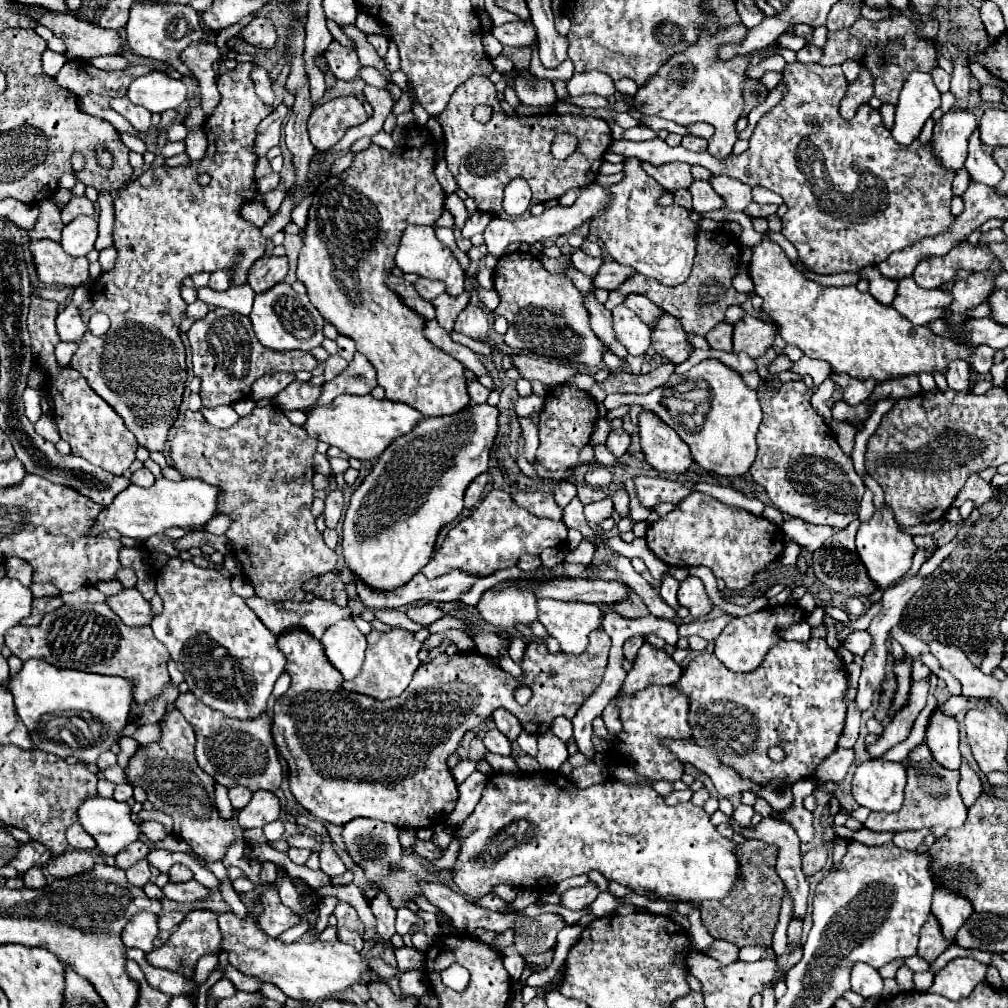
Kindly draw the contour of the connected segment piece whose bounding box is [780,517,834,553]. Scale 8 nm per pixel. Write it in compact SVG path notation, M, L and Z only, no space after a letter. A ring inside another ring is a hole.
M798 517L786 519L782 523L782 533L786 539L798 543L802 549L814 553L816 549L820 549L820 545L824 545L824 541L834 533L832 527L822 527L822 525L812 525L806 521L800 521Z

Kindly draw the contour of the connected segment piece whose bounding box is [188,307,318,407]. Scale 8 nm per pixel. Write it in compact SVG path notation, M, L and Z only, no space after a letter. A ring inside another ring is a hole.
M216 307L214 311L208 311L206 317L198 319L190 327L188 341L192 347L194 375L202 379L200 397L202 397L204 407L232 405L240 399L250 397L252 383L268 373L312 371L318 365L318 361L310 353L304 353L304 351L274 353L262 347L246 315L240 315L230 309L220 309L220 307Z

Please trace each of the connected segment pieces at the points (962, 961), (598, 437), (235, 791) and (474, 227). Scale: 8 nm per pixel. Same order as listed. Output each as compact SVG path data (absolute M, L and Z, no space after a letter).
M958 957L952 959L936 977L928 993L942 995L950 1001L958 1001L962 997L968 997L972 989L982 983L986 977L986 965L970 959L970 957Z
M605 418L597 419L594 432L592 433L590 438L591 446L595 447L599 444L605 444L610 431L611 431L610 421L608 421Z
M240 785L240 787L232 787L232 789L228 791L228 797L230 797L230 801L232 801L232 805L234 805L236 809L242 809L242 807L246 807L246 805L250 803L252 791L250 791L250 789L244 789L244 787Z
M474 213L474 215L470 215L470 219L468 219L466 225L462 227L462 237L470 239L472 235L482 233L482 231L486 229L486 225L488 225L490 219L492 219L492 217L490 217L488 213Z

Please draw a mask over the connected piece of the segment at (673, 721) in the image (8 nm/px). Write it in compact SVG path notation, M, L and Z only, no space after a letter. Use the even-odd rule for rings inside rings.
M648 687L644 691L638 691L632 699L620 701L620 719L622 719L622 733L618 735L618 741L622 741L620 751L628 757L630 765L646 775L650 781L666 779L676 781L684 773L684 765L676 759L674 753L664 749L660 745L660 737L672 737L672 739L690 739L690 727L686 721L688 715L688 699L684 693L672 689L672 687Z

